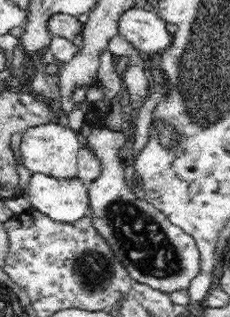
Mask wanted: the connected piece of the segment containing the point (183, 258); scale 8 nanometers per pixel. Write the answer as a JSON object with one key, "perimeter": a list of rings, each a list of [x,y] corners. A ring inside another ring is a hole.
{"perimeter":[[[93,126],[88,138],[81,137],[83,145],[92,149],[102,167],[100,176],[88,187],[88,214],[92,217],[92,224],[136,282],[167,293],[186,290],[191,280],[201,274],[198,244],[194,236],[172,223],[155,206],[134,195],[129,169],[118,154],[125,140],[122,132],[112,132],[102,126]]]}

